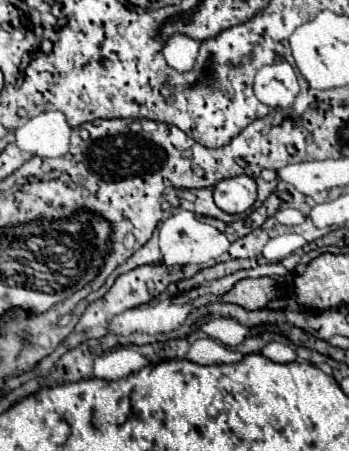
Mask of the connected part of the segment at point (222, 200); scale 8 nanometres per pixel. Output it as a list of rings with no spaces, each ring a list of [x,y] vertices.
[[[248,175],[224,179],[214,187],[214,203],[230,213],[238,215],[248,211],[256,201],[256,181]]]

